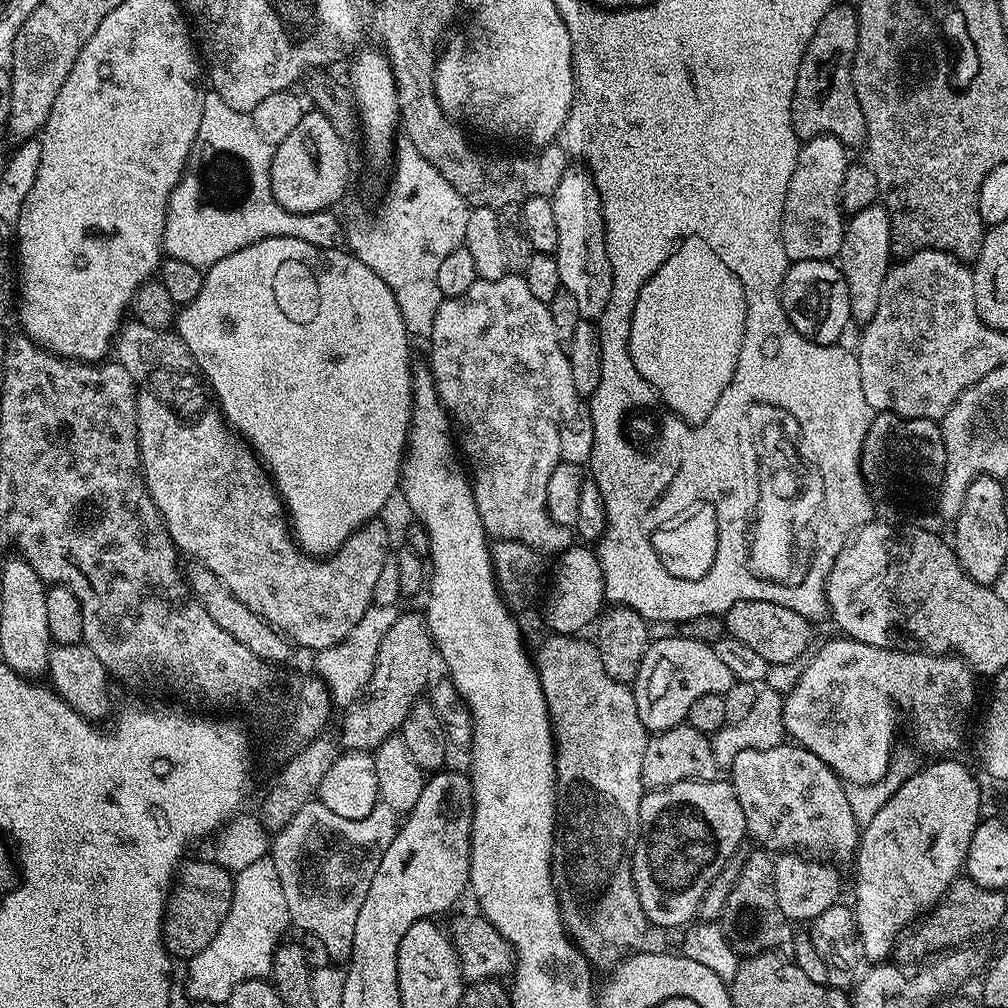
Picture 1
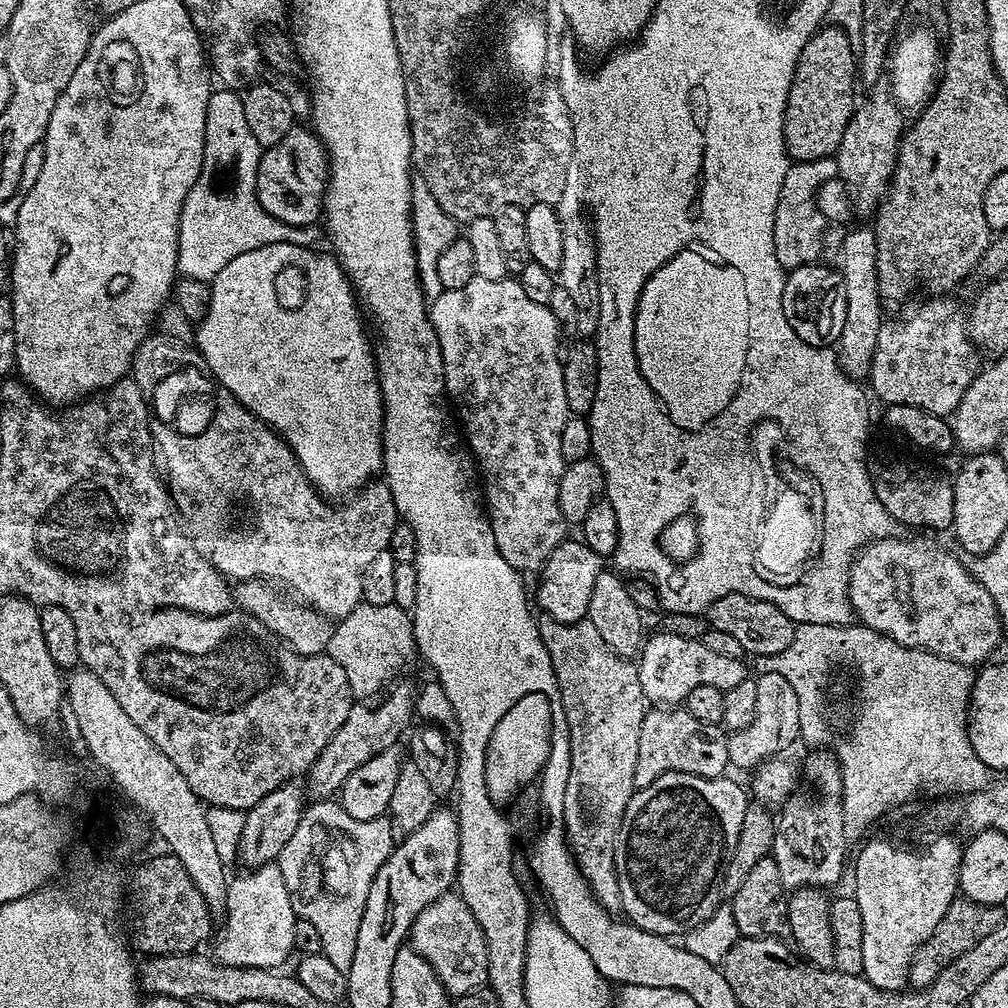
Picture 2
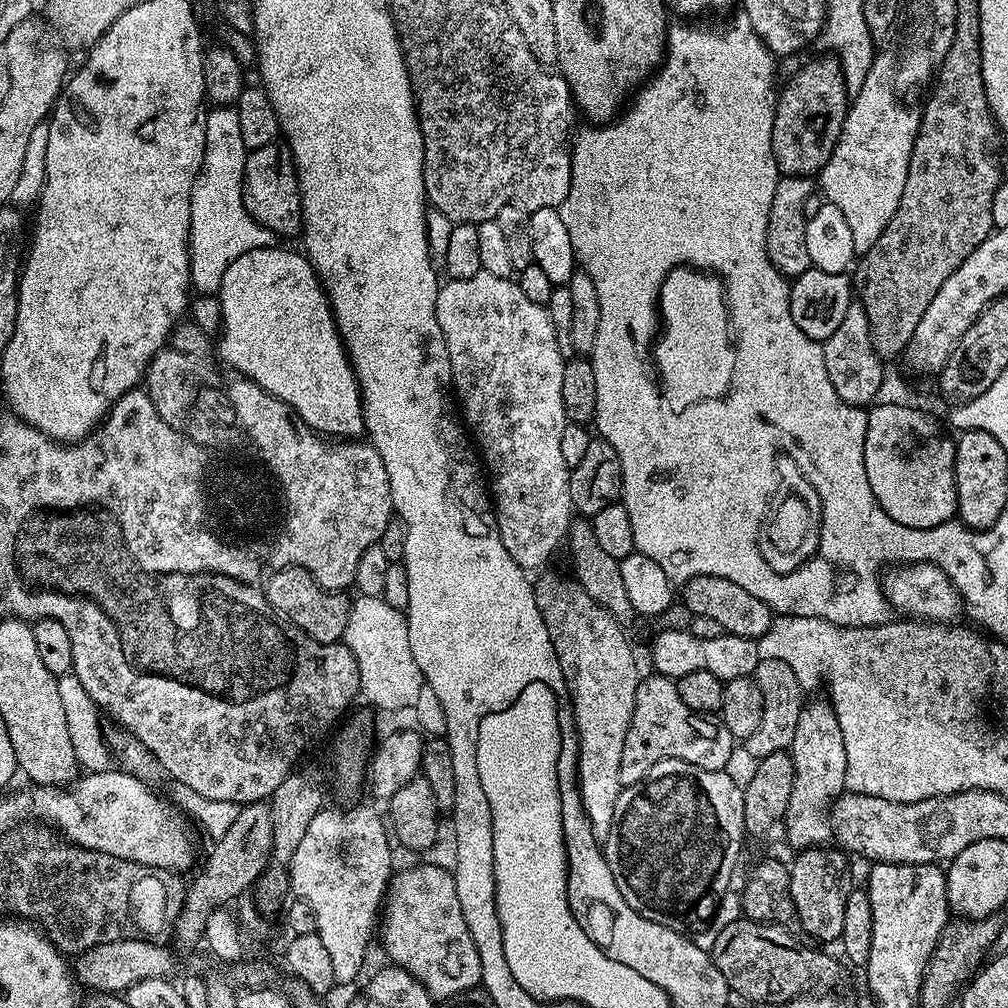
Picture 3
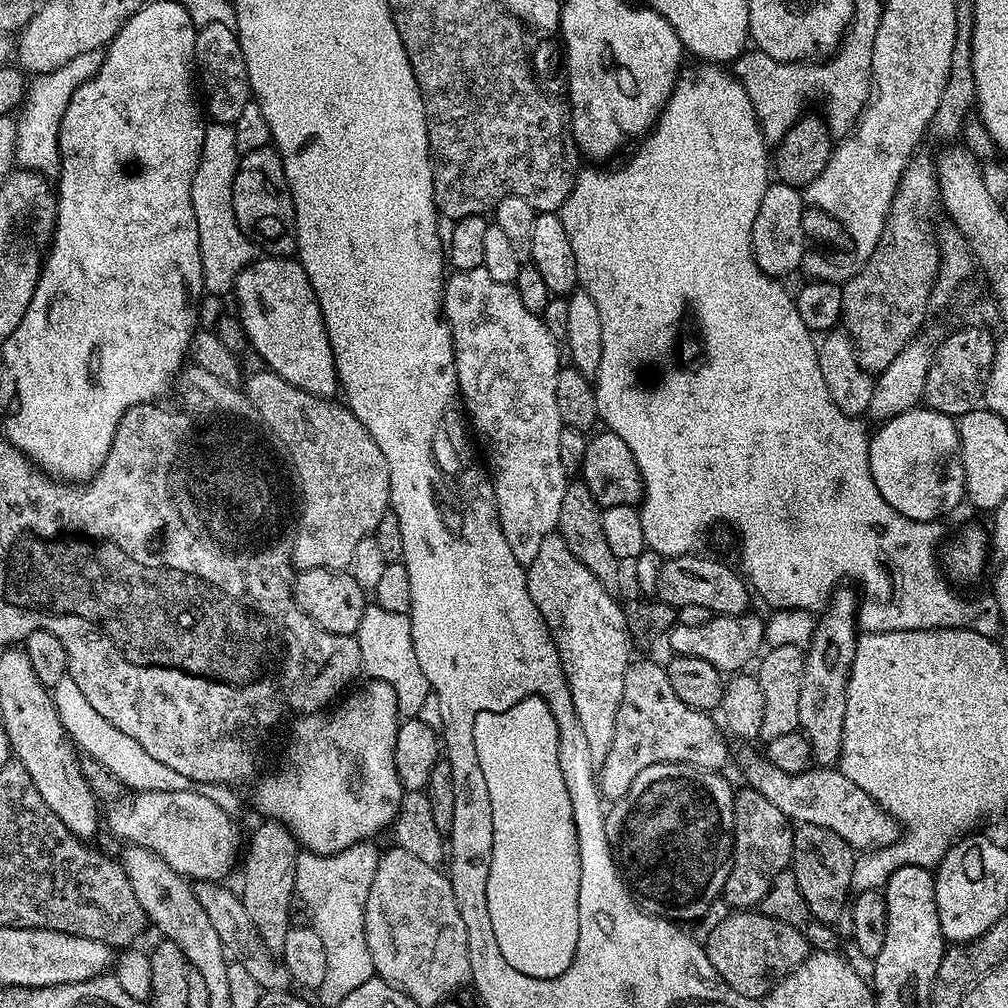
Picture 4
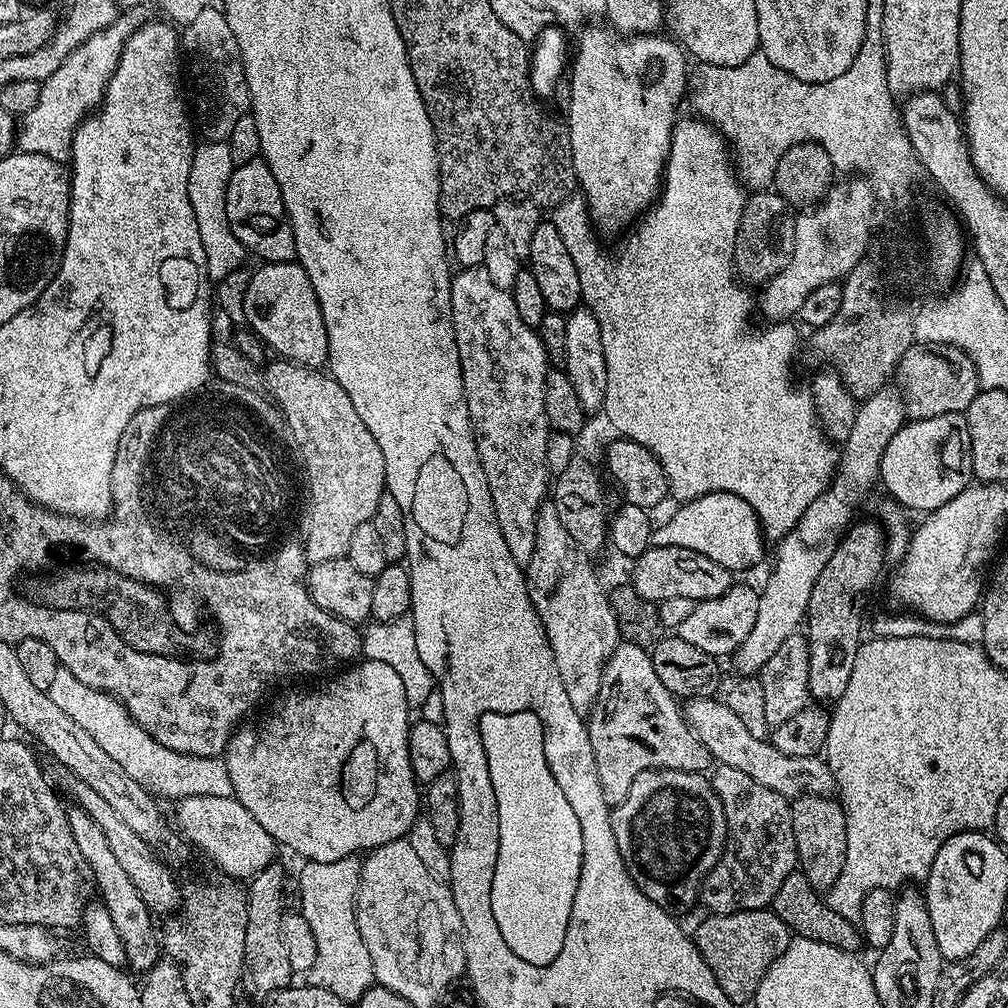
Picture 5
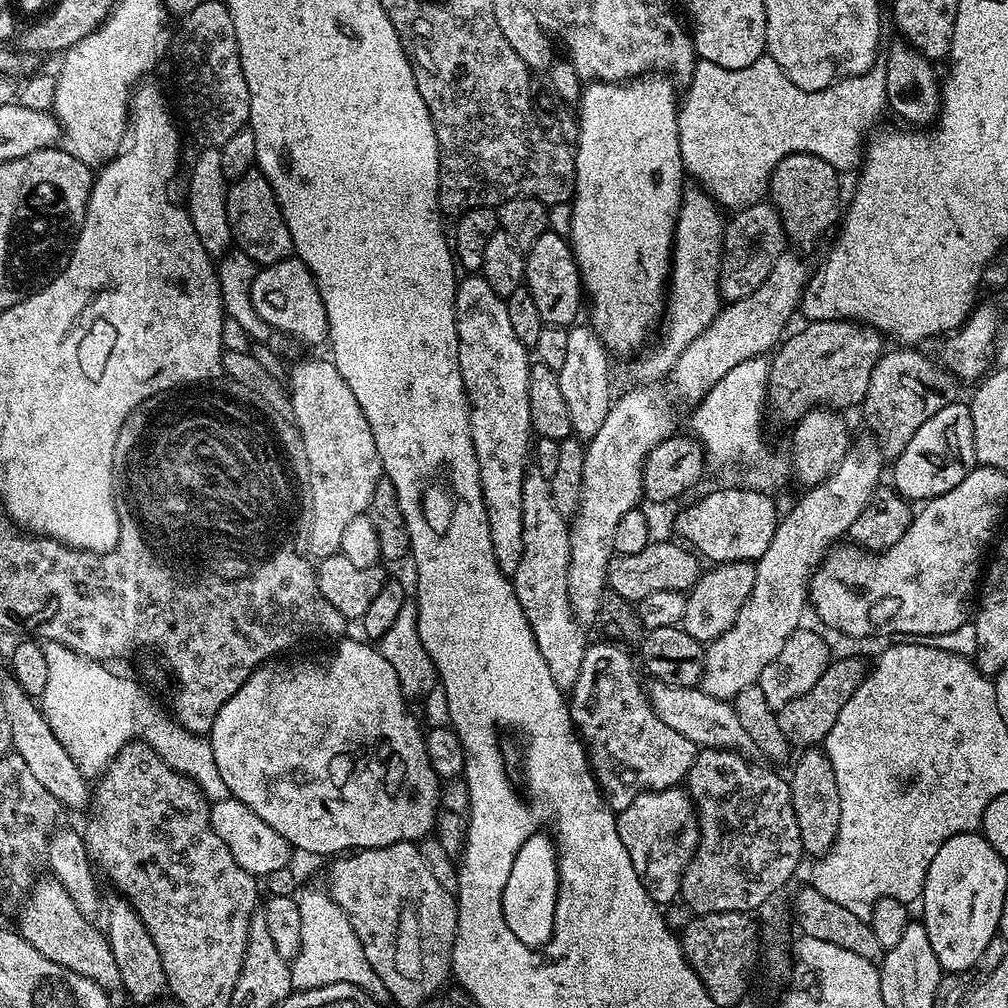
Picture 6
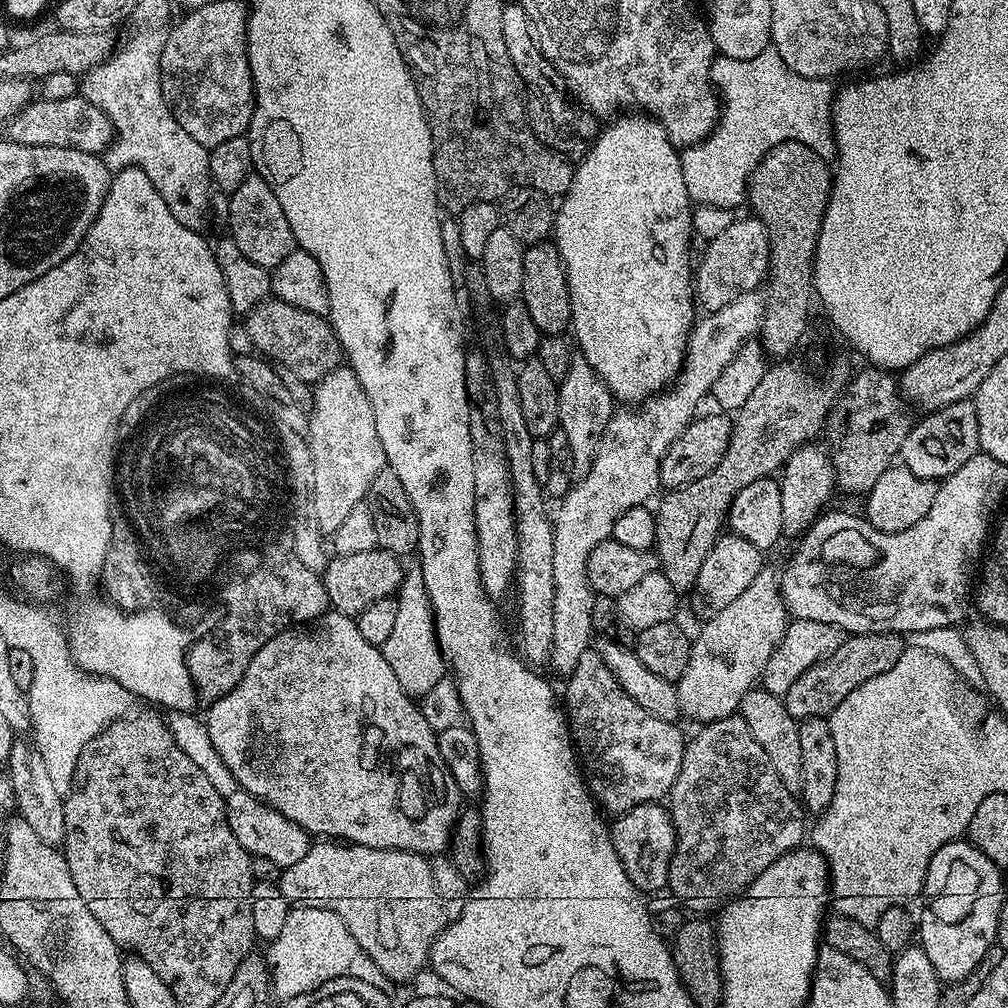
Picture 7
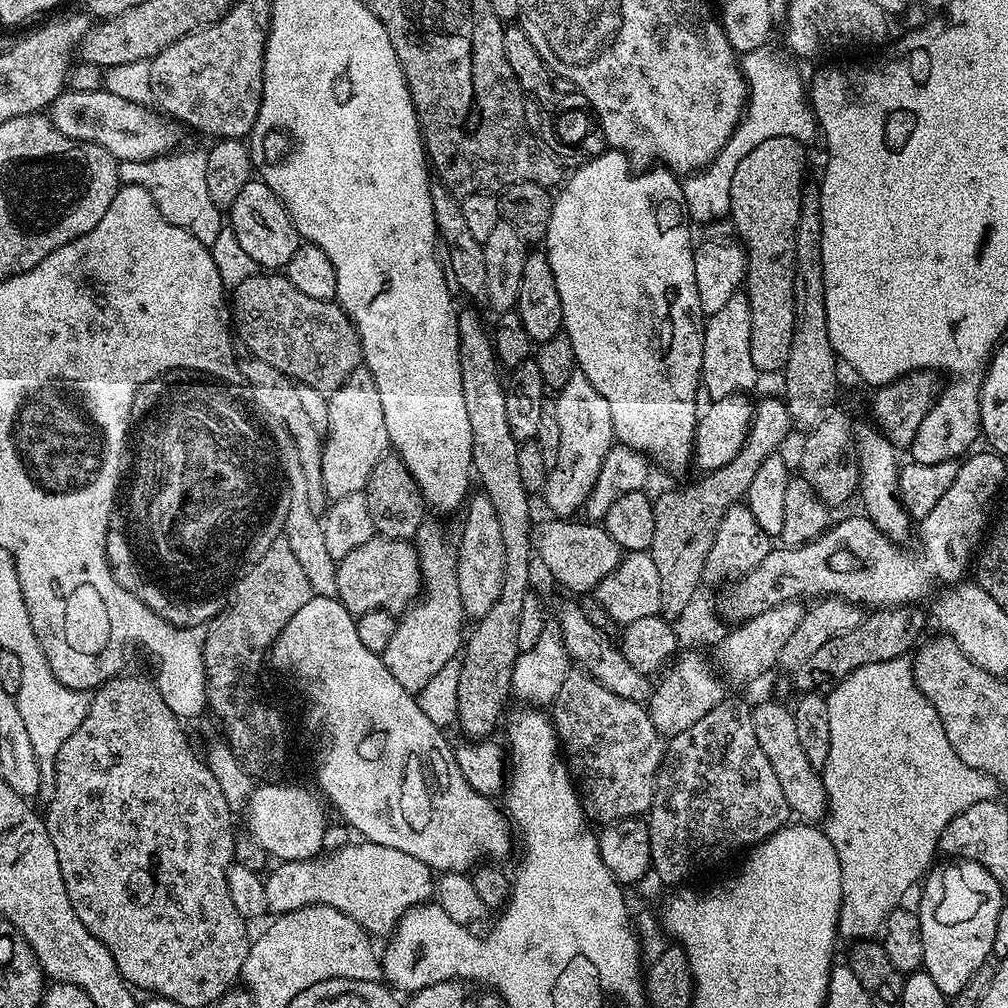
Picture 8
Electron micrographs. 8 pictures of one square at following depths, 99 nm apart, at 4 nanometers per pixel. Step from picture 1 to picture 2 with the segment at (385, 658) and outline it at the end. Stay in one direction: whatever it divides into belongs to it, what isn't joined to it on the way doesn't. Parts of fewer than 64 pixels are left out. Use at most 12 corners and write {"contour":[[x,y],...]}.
{"contour":[[414,688],[353,703],[306,773],[313,801],[409,731]]}

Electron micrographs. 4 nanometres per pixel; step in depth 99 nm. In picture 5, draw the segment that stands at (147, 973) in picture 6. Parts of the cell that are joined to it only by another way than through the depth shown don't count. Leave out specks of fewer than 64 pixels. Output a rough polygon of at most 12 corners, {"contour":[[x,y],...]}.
{"contour":[[79,806],[70,834],[133,973],[162,959],[154,914]]}

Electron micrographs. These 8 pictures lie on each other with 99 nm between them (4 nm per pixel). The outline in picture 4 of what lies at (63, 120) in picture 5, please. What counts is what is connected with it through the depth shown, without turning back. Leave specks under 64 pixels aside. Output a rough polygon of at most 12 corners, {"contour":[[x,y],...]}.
{"contour":[[99,48],[39,73],[16,121],[15,167],[60,174],[58,134]]}

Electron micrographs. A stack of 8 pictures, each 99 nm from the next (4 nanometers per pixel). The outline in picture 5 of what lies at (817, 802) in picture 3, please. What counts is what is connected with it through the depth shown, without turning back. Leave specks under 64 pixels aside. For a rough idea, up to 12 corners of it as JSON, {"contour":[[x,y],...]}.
{"contour":[[857,519],[810,592],[808,695],[840,700],[885,533]]}

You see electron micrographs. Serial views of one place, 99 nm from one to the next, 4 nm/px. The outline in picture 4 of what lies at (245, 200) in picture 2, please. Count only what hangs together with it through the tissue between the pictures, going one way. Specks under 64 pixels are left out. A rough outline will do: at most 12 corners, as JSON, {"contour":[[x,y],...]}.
{"contour":[[232,125],[205,127],[192,183],[204,290],[229,295],[254,259],[232,183]]}

